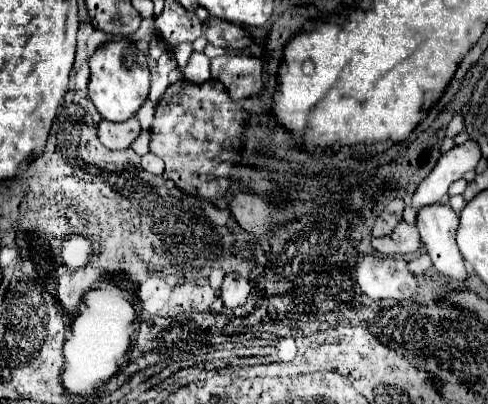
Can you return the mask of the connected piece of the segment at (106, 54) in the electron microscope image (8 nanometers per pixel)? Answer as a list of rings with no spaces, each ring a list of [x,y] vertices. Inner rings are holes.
[[[129,39],[103,43],[89,59],[89,67],[91,67],[89,99],[93,101],[93,105],[97,107],[103,119],[127,121],[145,103],[149,95],[149,85],[151,85],[147,57]]]

